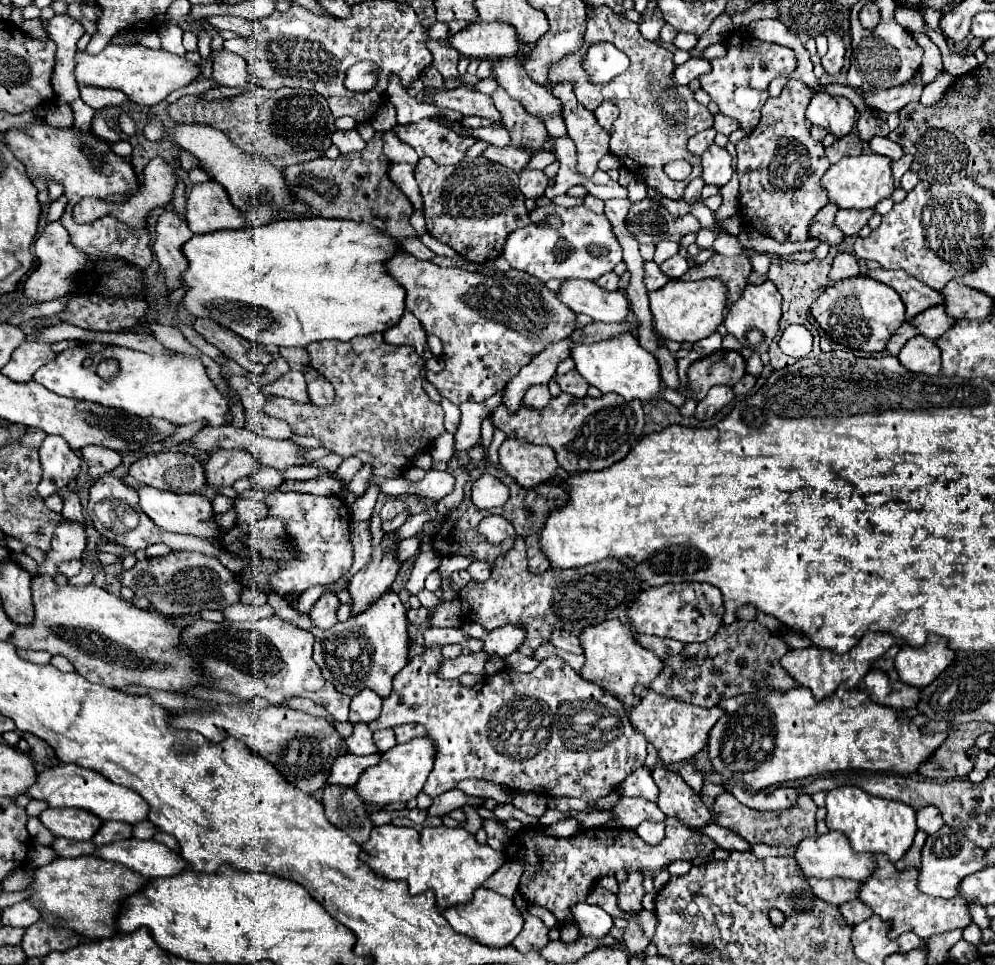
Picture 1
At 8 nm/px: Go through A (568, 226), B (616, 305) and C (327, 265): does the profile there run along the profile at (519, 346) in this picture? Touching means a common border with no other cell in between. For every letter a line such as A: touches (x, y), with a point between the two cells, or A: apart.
A: touches (529, 274)
B: touches (563, 303)
C: touches (394, 278)

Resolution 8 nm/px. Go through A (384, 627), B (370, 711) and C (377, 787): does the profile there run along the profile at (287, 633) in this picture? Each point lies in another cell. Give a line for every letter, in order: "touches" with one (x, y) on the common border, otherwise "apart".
A: touches (329, 681)
B: touches (349, 709)
C: apart

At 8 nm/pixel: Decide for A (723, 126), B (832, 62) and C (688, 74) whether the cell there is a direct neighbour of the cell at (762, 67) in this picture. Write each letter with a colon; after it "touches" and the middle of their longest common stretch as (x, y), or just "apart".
A: touches (731, 118)
B: apart
C: touches (709, 71)

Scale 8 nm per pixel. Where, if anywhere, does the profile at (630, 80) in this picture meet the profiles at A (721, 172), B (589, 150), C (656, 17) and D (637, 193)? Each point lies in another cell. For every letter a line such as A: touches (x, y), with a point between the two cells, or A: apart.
A: touches (701, 166)
B: touches (574, 94)
C: touches (644, 36)
D: touches (641, 180)

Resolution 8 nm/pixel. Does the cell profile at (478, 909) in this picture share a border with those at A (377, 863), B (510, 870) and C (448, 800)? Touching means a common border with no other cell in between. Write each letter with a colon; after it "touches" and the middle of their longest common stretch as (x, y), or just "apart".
A: touches (463, 902)
B: touches (498, 892)
C: apart

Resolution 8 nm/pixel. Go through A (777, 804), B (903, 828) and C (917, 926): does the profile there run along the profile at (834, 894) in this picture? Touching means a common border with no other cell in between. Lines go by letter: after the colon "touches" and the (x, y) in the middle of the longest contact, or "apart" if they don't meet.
A: apart
B: apart
C: touches (858, 889)

